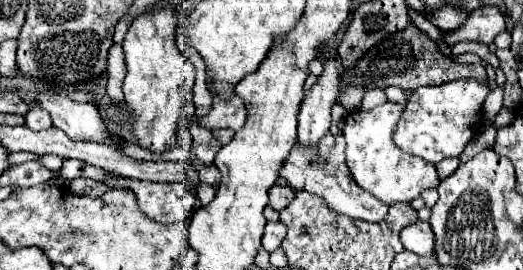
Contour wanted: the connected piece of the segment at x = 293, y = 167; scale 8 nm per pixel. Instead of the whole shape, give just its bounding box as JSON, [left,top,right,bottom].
[280,135,388,222]

